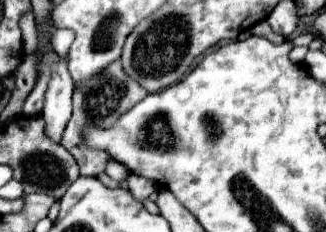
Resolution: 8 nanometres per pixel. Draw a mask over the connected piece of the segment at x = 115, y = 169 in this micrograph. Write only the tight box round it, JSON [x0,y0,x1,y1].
[105,160,129,182]

